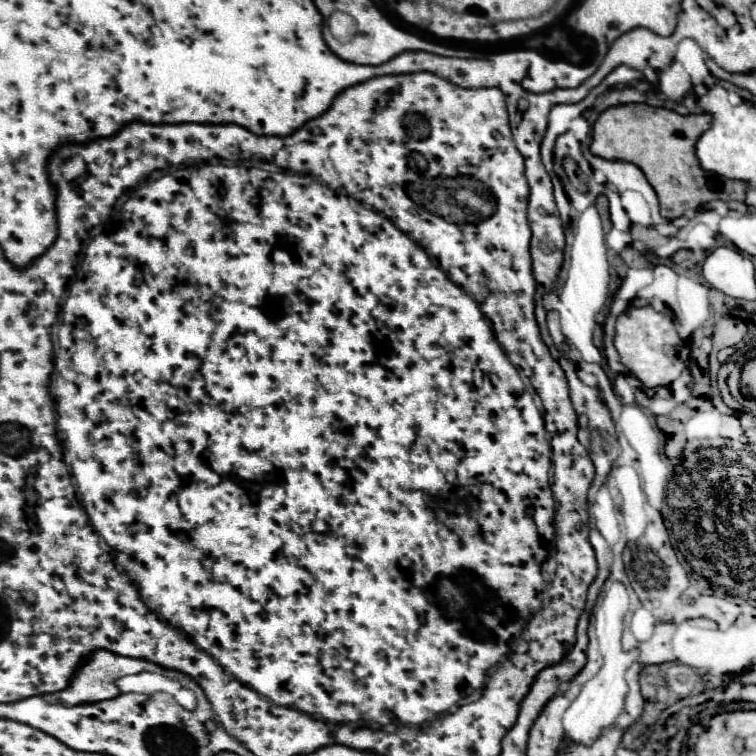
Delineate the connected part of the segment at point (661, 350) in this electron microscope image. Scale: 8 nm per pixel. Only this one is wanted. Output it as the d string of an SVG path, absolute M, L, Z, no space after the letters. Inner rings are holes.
M650 307L628 309L618 315L614 345L620 355L620 363L646 387L668 387L684 369L684 363L678 355L684 343L676 333L672 317L666 313L656 313Z

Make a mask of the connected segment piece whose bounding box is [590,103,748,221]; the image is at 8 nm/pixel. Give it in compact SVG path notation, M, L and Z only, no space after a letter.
M628 103L628 105L616 105L606 109L594 123L594 131L592 131L592 145L590 151L602 159L614 159L614 161L628 161L634 163L636 167L642 169L642 173L646 175L648 183L652 185L652 189L656 191L658 199L660 199L660 213L666 219L676 219L682 217L686 211L696 209L702 203L714 201L714 199L722 199L722 201L744 201L746 199L746 189L748 185L744 181L730 181L712 173L706 173L698 159L696 159L696 151L694 145L698 141L698 137L710 127L712 117L706 113L700 115L678 115L670 109L662 109L662 107L650 107L646 103Z

